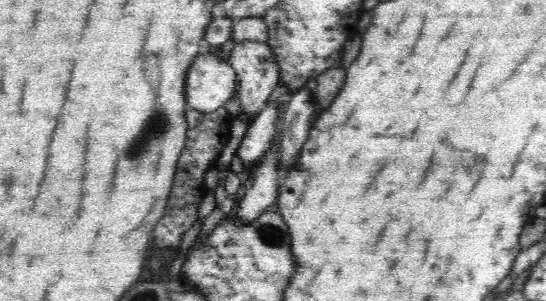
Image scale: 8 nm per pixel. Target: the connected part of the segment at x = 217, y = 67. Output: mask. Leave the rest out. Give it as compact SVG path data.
M211 53L195 56L185 80L186 107L203 113L217 111L236 96L237 73Z

